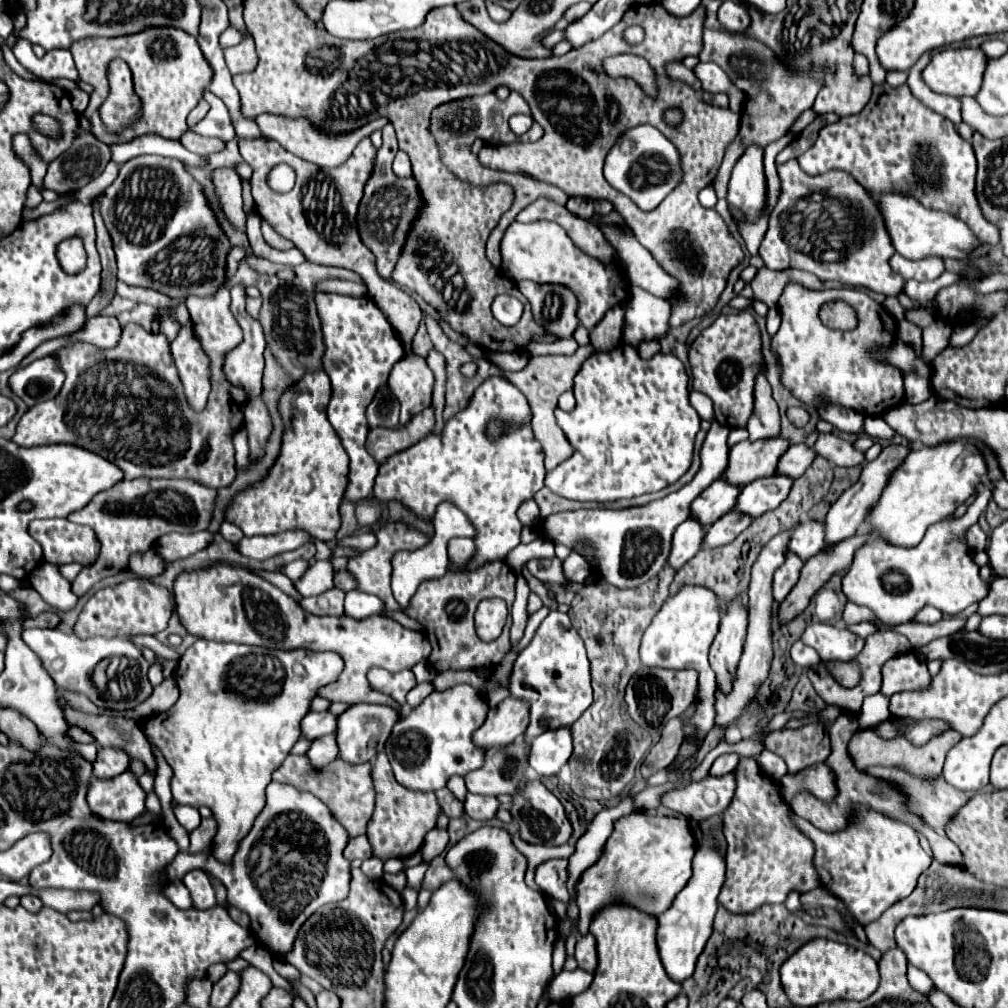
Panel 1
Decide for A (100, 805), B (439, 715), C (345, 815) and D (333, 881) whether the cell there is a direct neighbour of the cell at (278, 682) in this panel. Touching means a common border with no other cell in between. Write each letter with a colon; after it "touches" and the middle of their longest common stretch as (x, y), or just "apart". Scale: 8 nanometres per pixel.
A: apart
B: apart
C: touches (279, 766)
D: touches (245, 834)

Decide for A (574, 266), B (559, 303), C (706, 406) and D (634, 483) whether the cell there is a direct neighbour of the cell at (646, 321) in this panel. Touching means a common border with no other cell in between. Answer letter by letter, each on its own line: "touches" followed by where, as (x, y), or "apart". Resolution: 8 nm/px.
A: touches (627, 294)
B: apart
C: apart
D: touches (630, 344)

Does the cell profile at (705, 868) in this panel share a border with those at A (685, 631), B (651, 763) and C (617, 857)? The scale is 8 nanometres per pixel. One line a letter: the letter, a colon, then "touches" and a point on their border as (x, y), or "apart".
A: apart
B: apart
C: touches (686, 883)

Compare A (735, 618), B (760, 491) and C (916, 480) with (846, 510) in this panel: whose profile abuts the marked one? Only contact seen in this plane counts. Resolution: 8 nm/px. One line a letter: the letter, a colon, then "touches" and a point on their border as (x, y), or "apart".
A: apart
B: apart
C: touches (886, 484)

